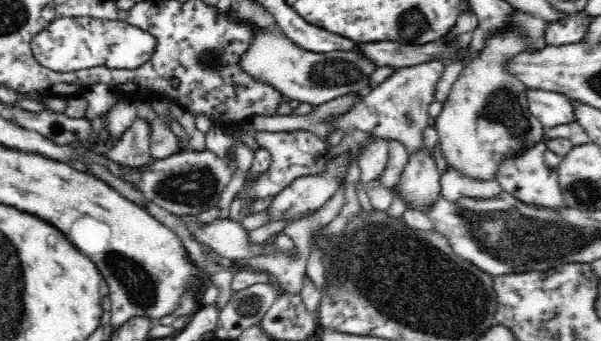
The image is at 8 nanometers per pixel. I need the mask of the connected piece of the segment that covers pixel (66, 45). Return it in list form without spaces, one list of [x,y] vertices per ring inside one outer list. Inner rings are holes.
[[[70,17],[55,19],[31,41],[33,56],[42,67],[60,73],[106,66],[117,69],[136,69],[149,60],[156,49],[155,37],[144,29],[118,20]]]

